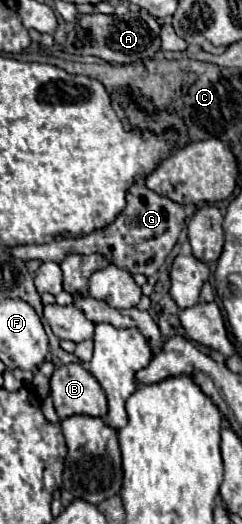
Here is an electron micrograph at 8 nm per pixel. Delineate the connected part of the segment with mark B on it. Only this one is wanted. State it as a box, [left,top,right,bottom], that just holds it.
[51,364,107,420]

